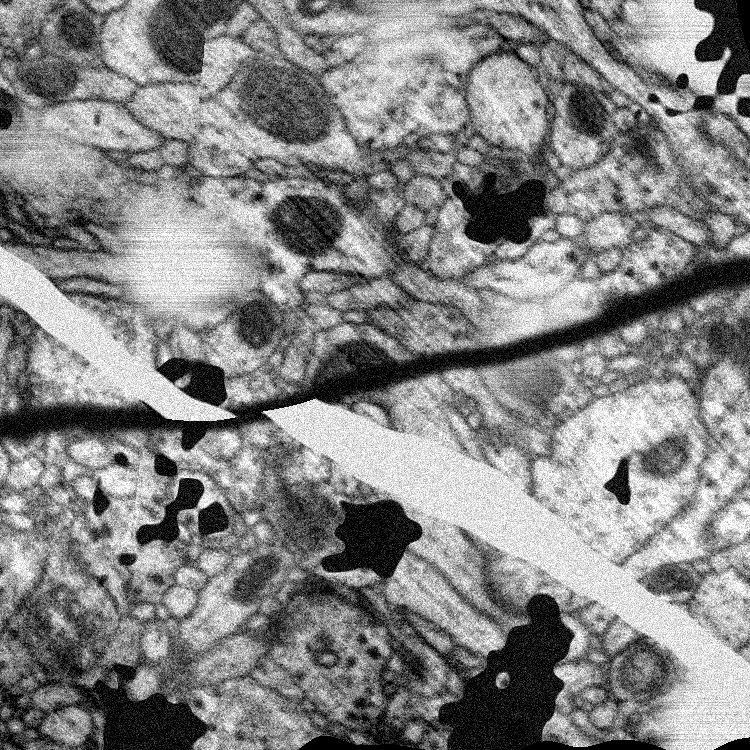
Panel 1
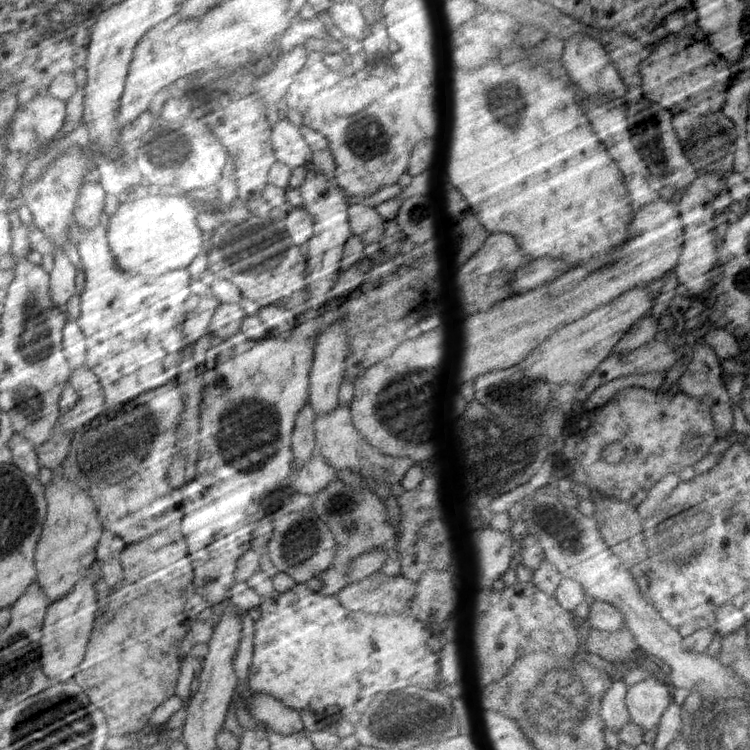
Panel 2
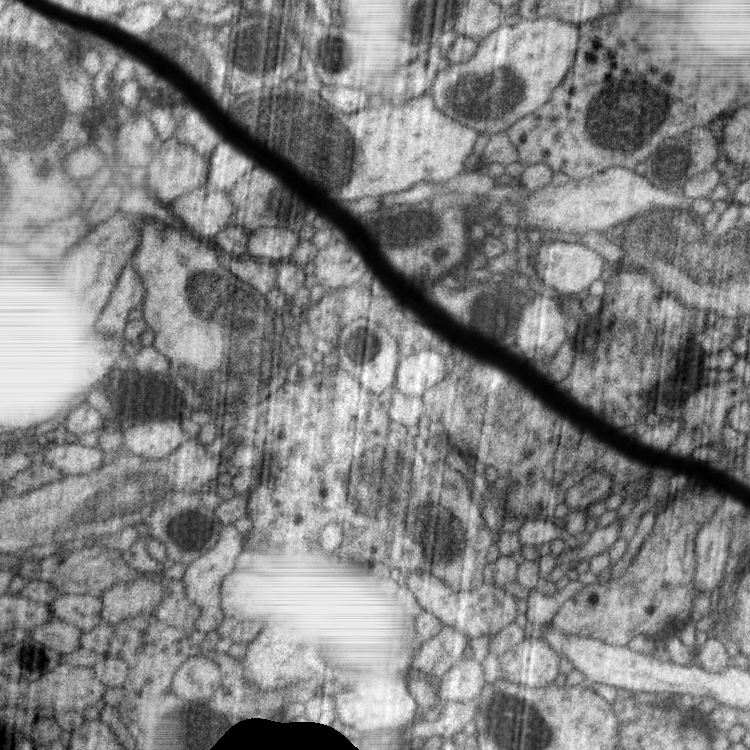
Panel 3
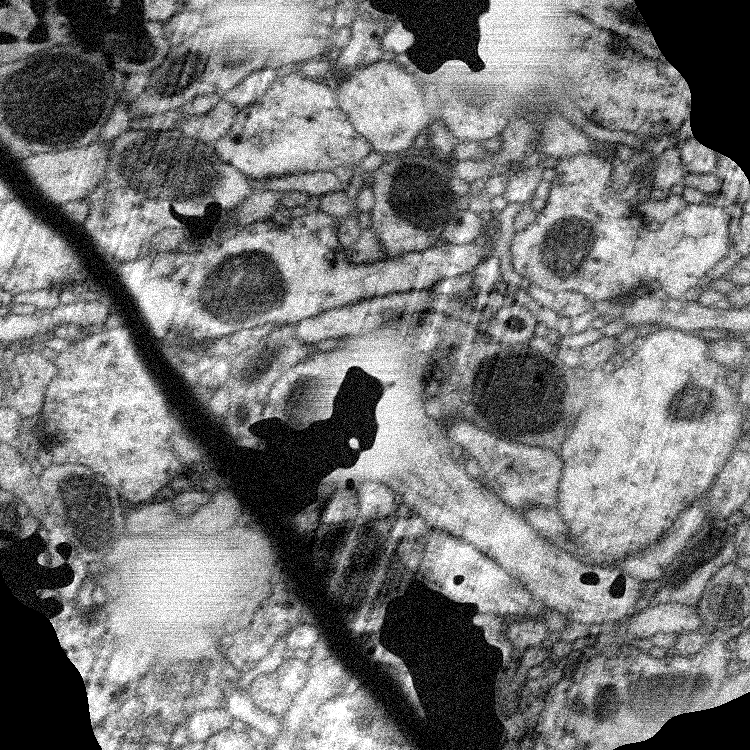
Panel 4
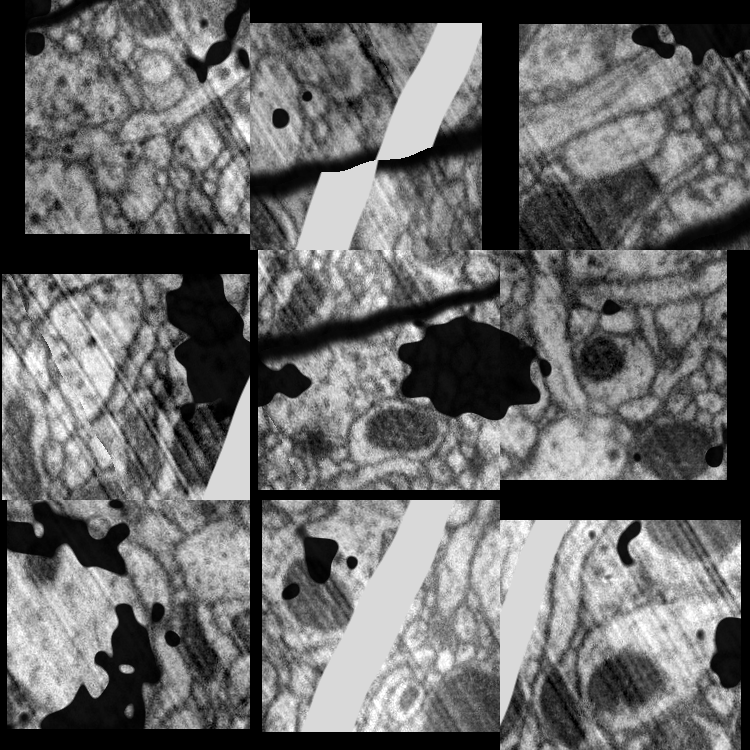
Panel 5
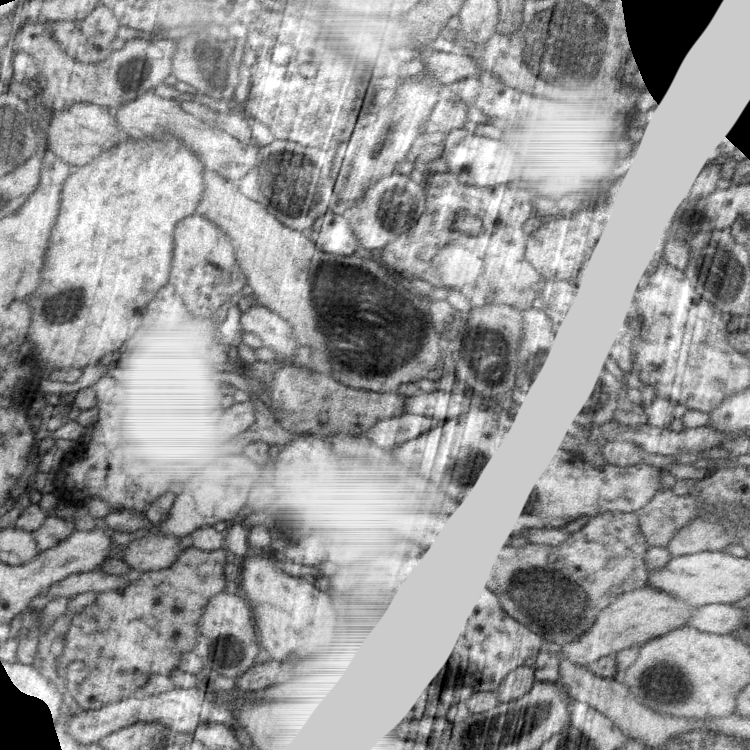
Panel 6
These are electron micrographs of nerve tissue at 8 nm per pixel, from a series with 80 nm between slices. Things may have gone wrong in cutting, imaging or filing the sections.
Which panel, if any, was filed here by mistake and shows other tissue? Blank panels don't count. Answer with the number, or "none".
3

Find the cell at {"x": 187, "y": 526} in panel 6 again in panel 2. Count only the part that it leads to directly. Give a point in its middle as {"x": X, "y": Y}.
{"x": 245, "y": 470}

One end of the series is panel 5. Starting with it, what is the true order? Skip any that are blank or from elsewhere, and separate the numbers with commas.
5, 4, 2, 1, 6

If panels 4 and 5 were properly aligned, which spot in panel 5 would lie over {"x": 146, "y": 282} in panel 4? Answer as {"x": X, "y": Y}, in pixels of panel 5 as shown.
{"x": 398, "y": 32}

